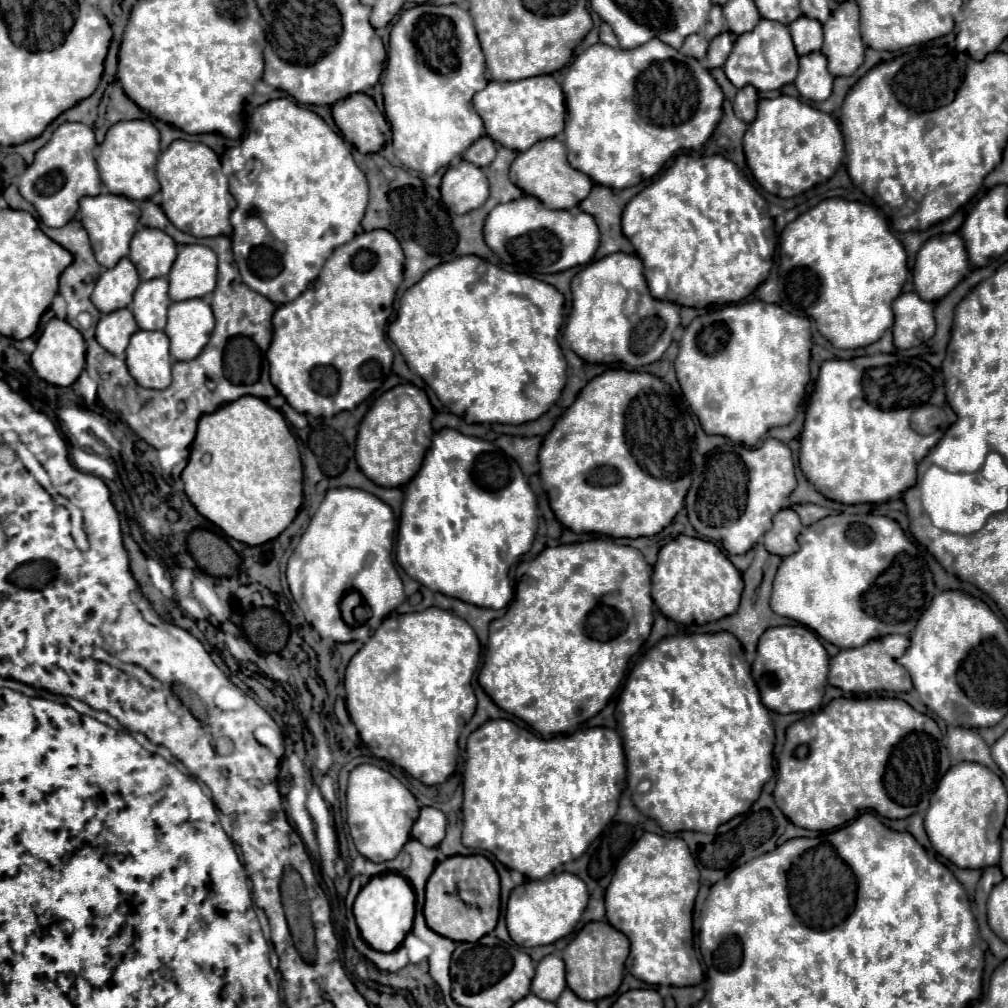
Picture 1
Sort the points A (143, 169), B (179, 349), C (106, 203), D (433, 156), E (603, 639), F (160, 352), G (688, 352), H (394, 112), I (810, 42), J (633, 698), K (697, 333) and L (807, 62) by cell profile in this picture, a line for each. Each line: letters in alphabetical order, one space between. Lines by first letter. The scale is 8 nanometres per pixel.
A
B
C
D H
E
F
G K
I
J
L

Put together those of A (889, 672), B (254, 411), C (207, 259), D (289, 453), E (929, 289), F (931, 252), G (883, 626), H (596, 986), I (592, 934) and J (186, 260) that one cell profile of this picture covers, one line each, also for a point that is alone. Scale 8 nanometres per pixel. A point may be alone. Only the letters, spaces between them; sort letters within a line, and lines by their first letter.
A
B D
C J
E F
G
H I

